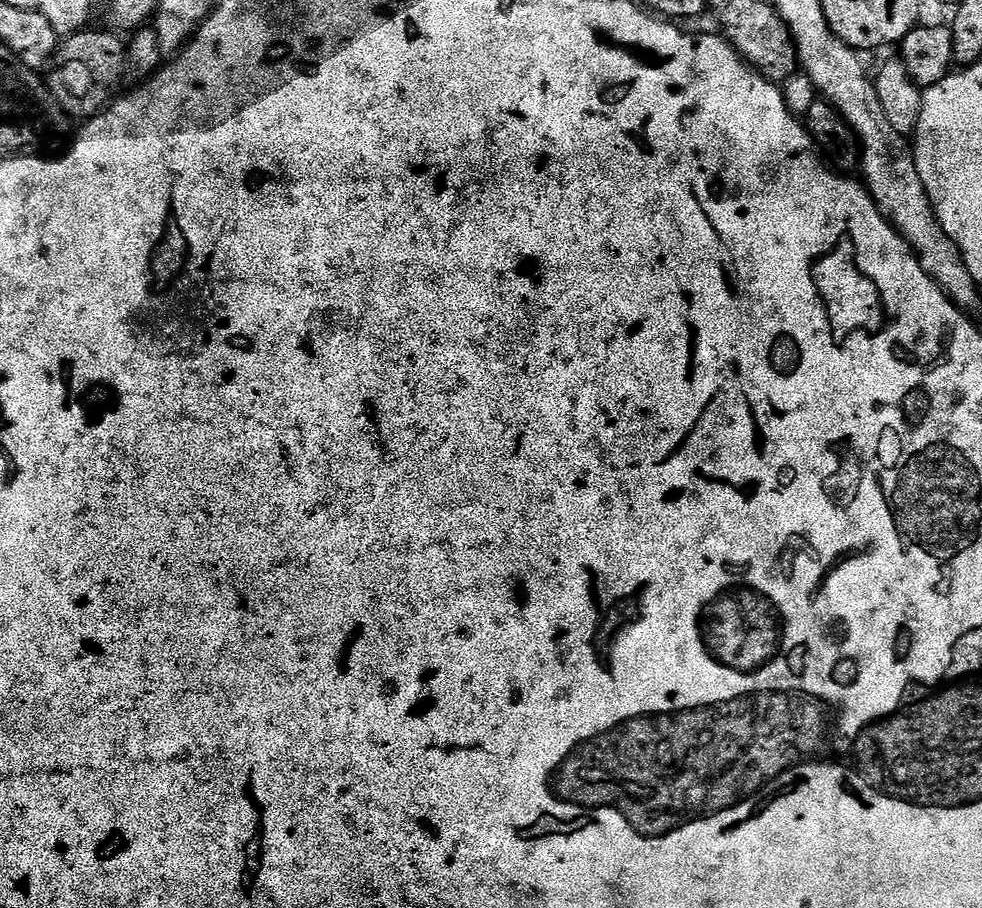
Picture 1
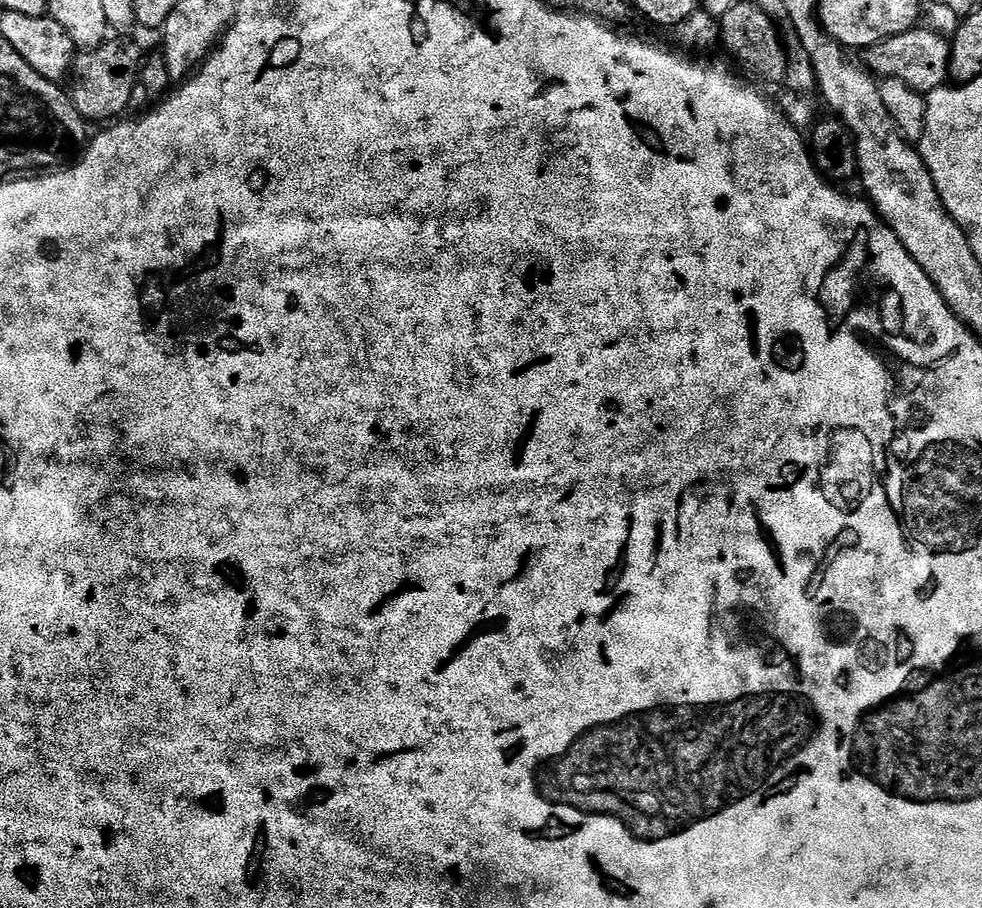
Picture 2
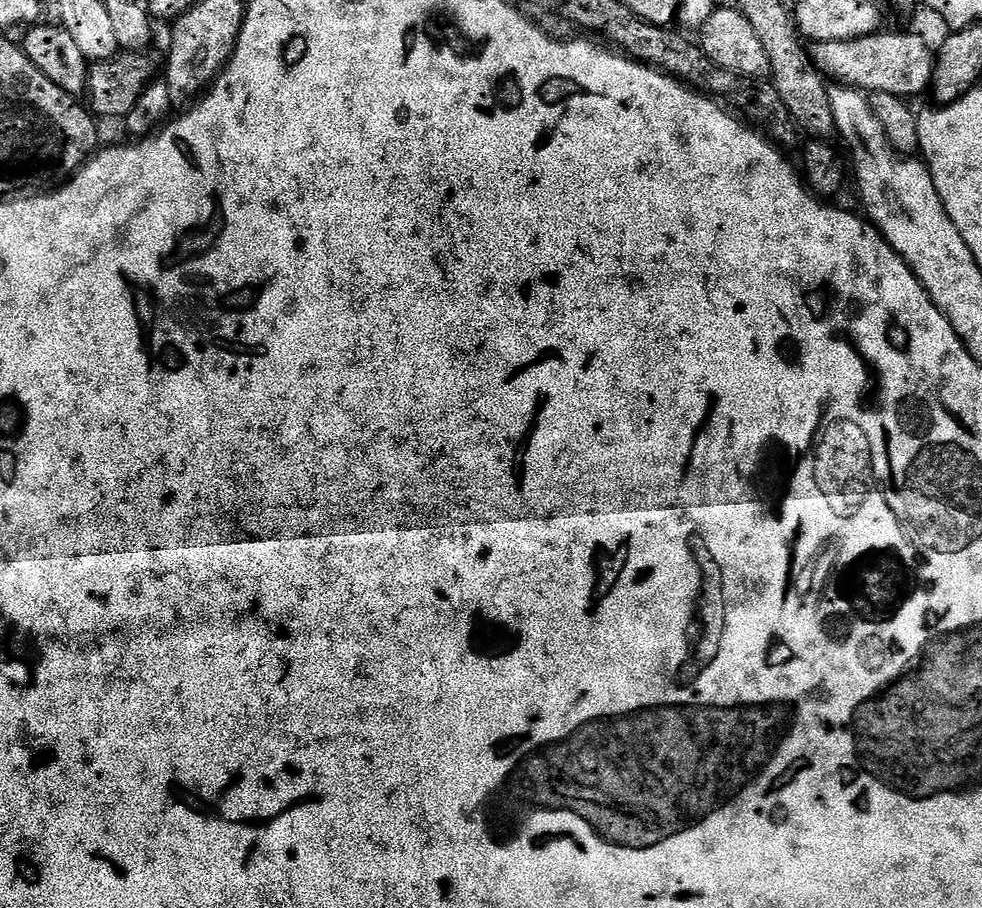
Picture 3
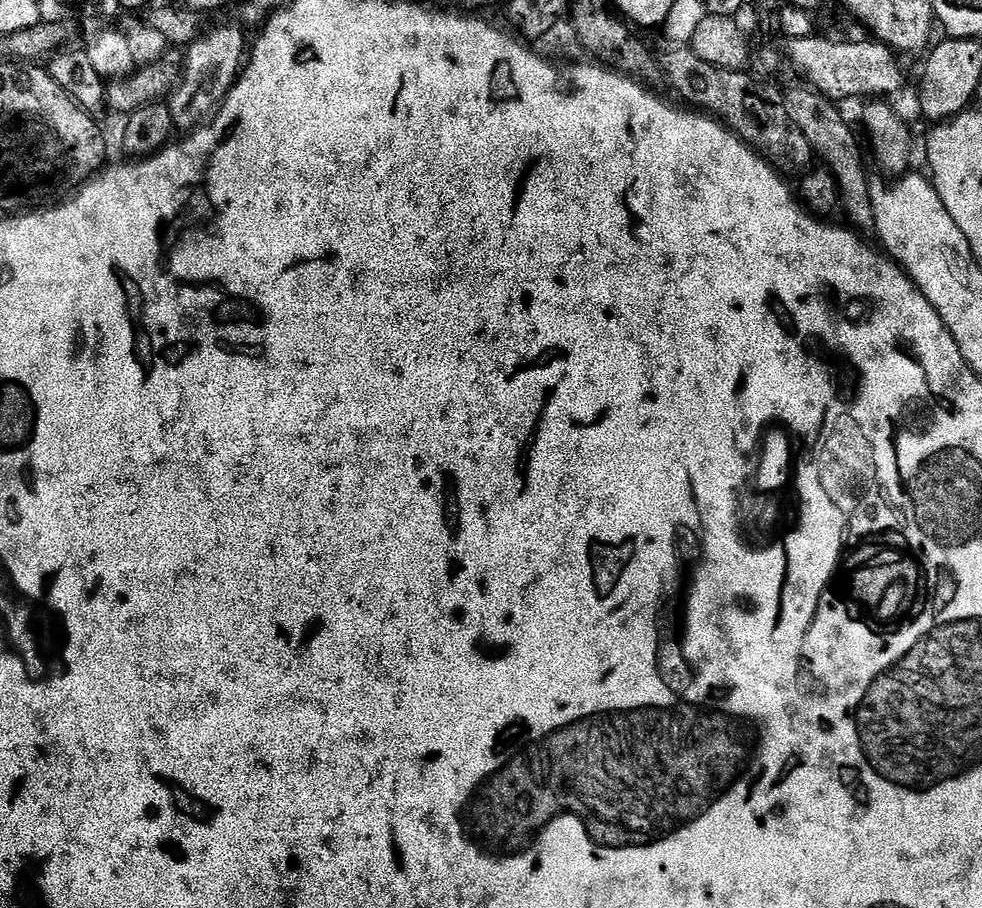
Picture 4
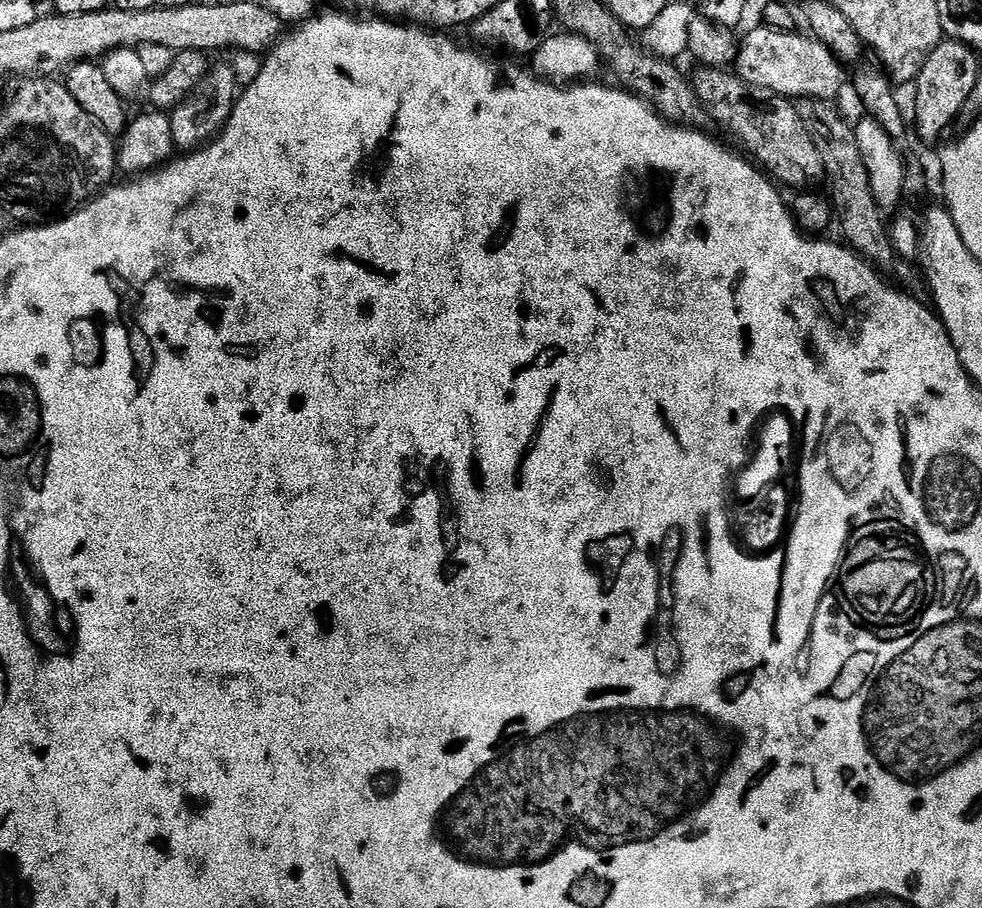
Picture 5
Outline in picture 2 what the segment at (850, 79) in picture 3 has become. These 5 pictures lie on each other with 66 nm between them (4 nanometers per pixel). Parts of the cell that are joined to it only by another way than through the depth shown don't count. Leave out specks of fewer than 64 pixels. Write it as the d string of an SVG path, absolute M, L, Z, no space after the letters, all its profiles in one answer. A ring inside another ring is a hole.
M917 26L894 38L886 38L880 44L863 49L862 64L877 78L897 79L898 82L905 83L910 90L927 94L936 88L945 87L946 81L949 79L948 63L951 49L949 37Z

